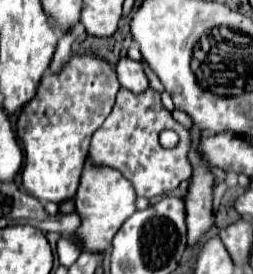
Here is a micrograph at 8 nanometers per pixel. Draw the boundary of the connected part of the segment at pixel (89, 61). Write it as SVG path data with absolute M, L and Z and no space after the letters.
M72 54L72 62L60 74L44 74L34 98L20 110L16 134L24 146L22 186L38 200L66 202L76 194L82 164L94 130L112 112L120 82L112 66L92 54Z

